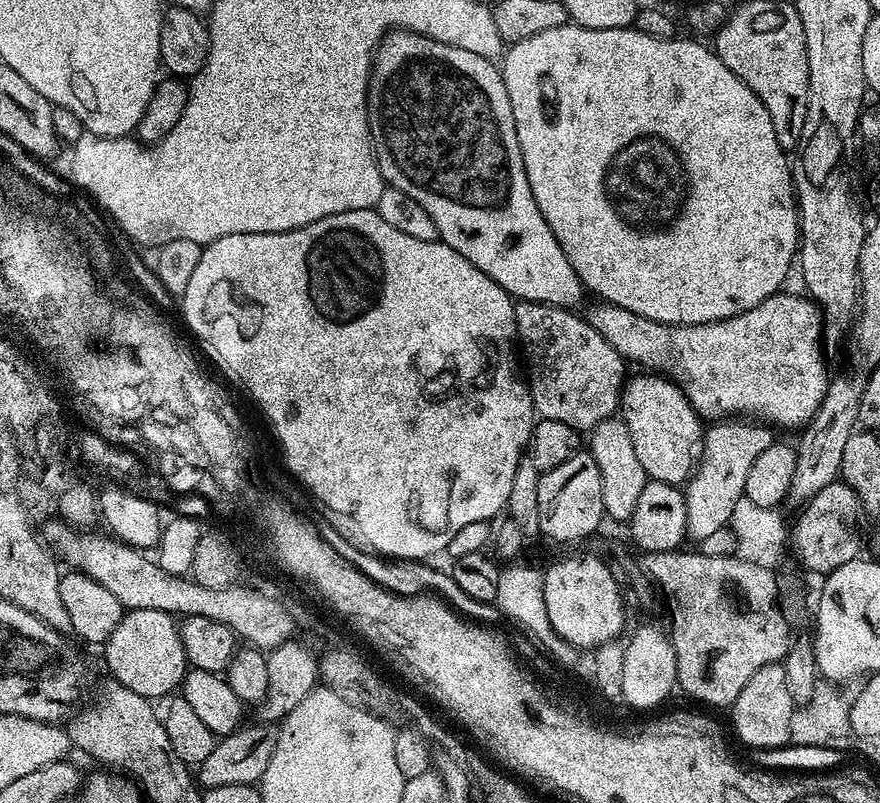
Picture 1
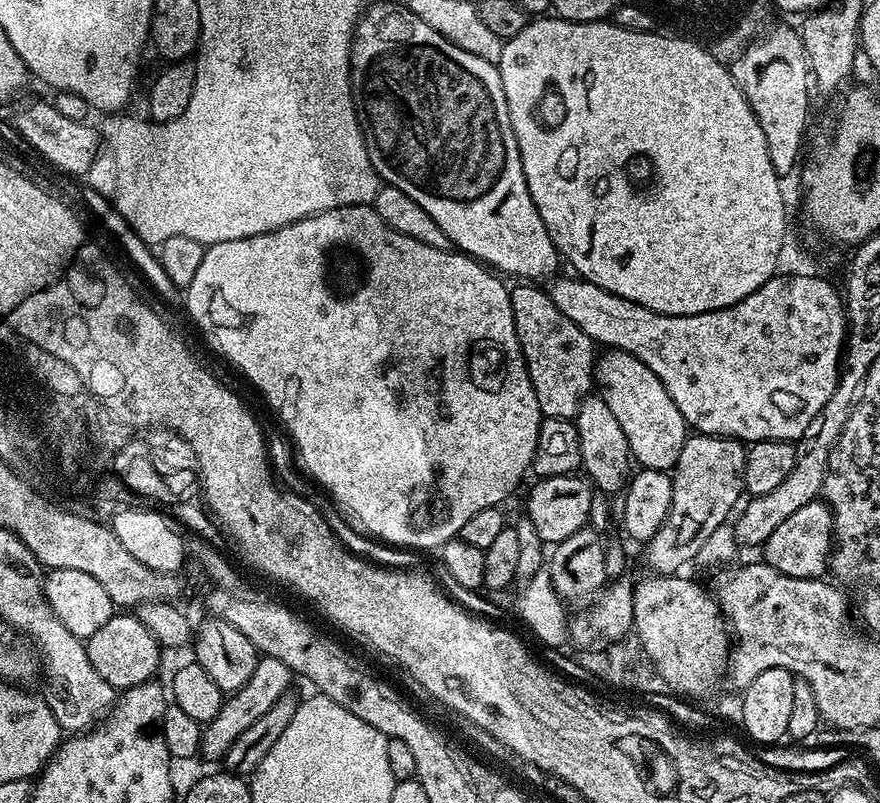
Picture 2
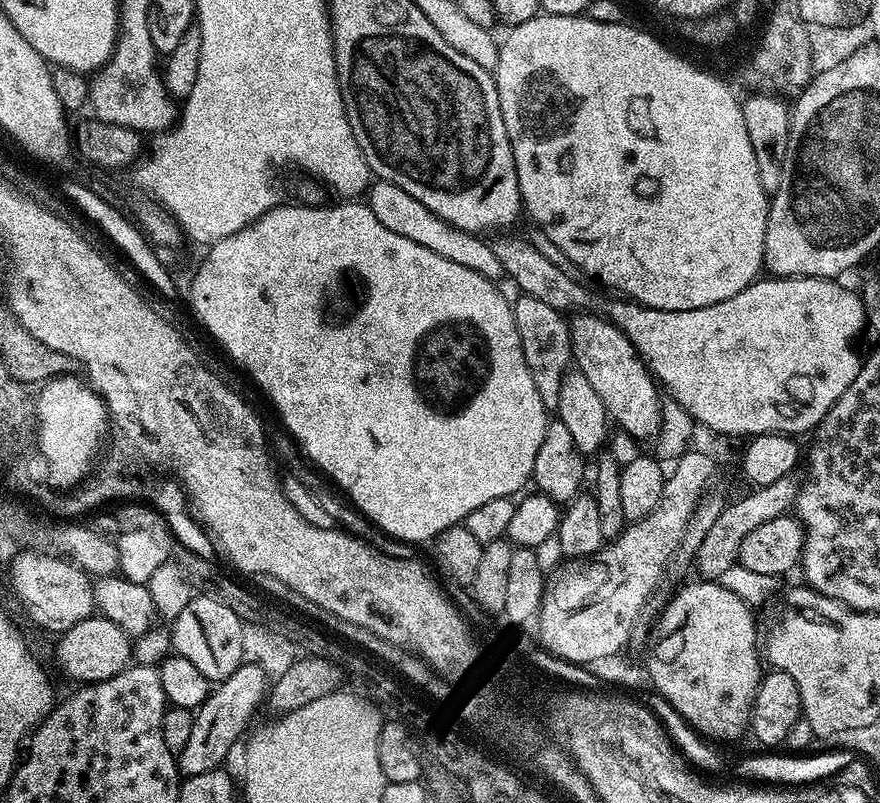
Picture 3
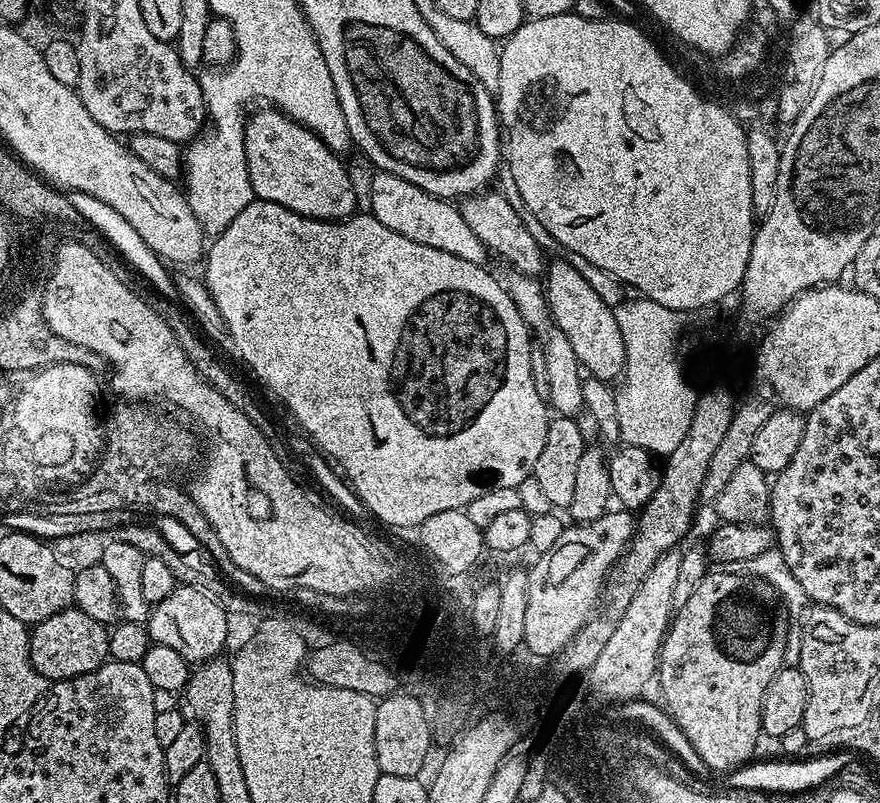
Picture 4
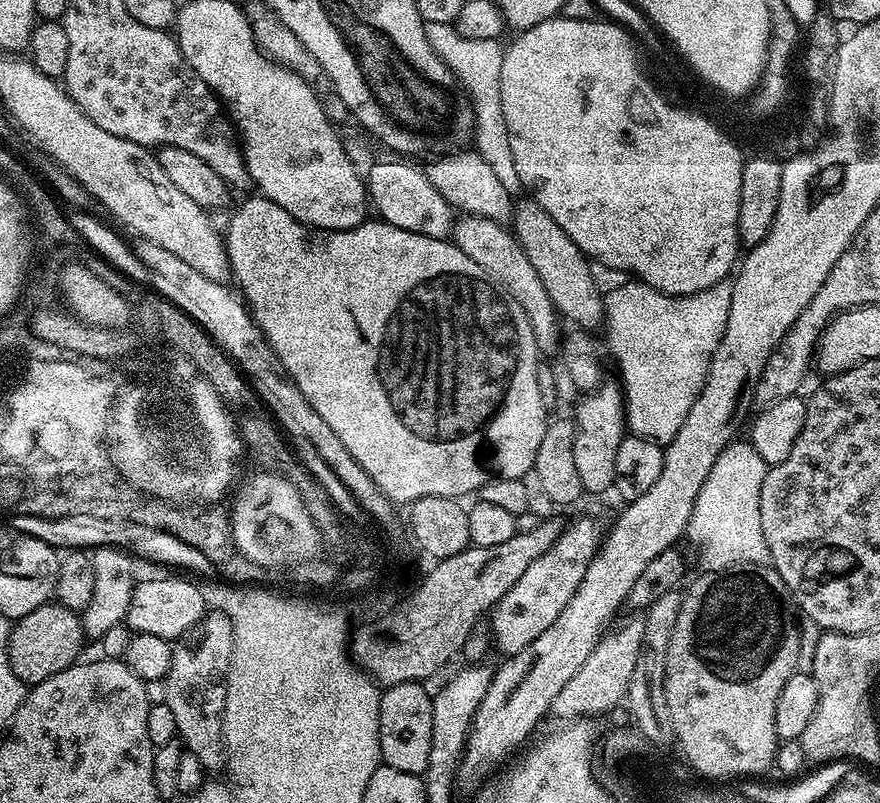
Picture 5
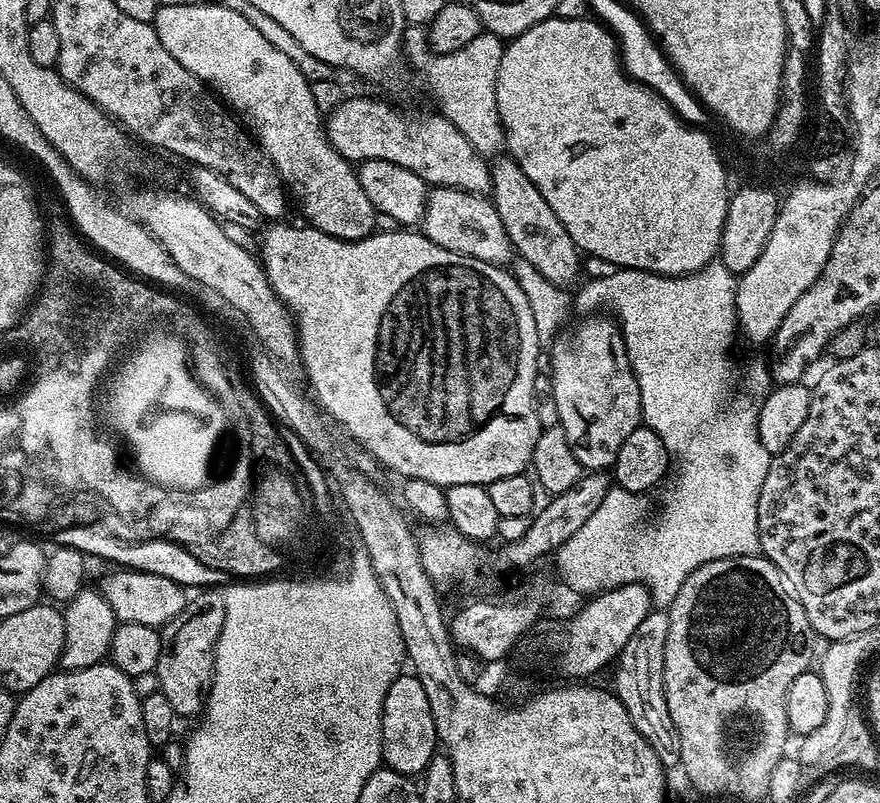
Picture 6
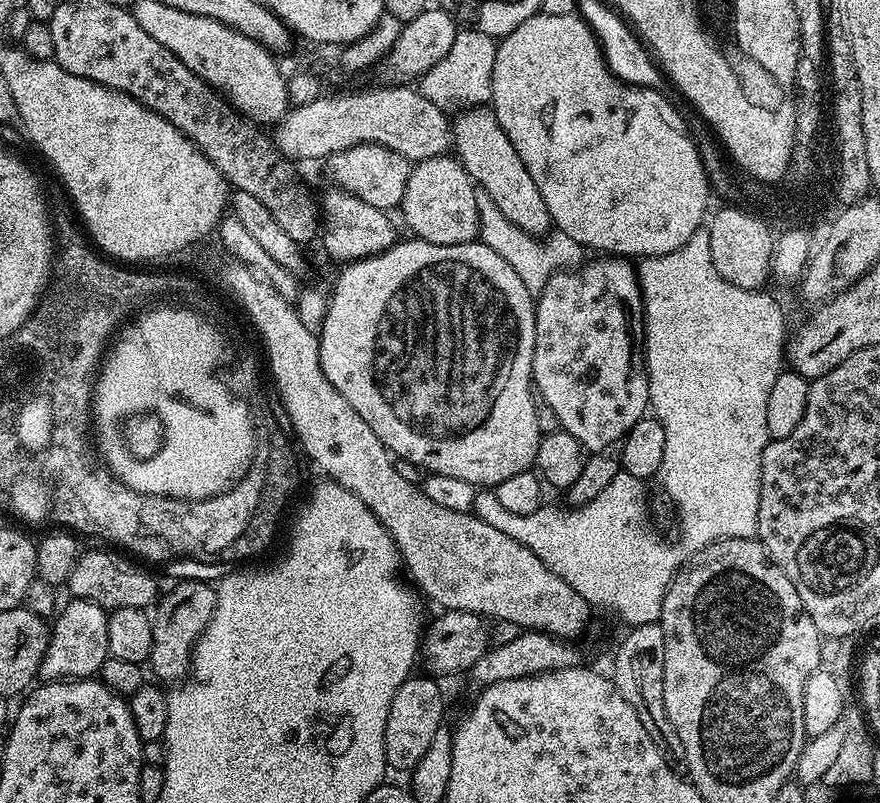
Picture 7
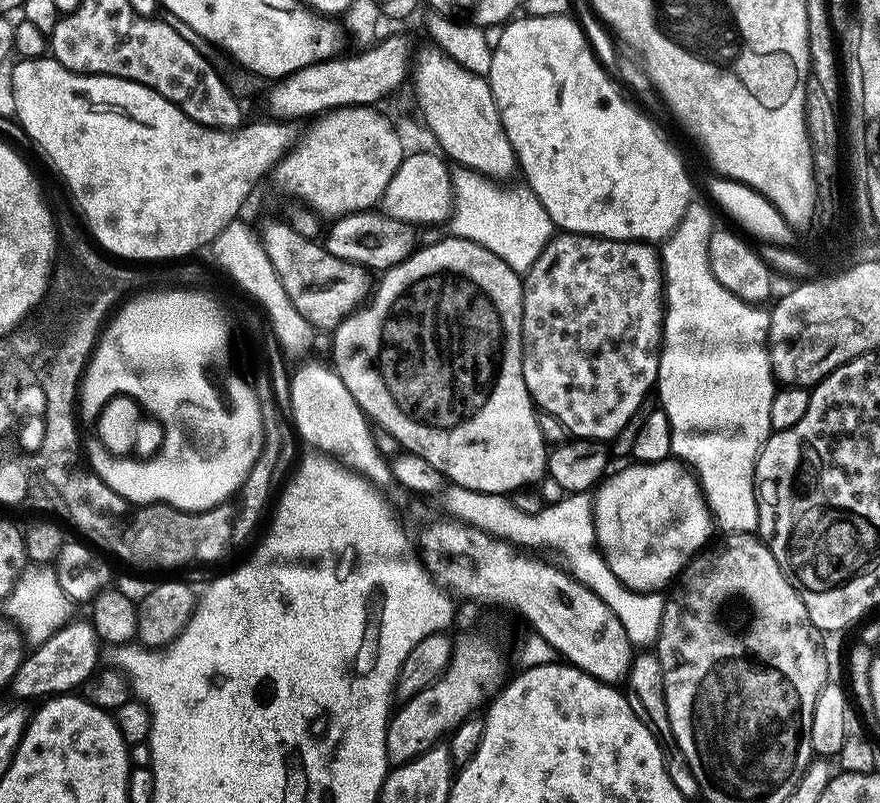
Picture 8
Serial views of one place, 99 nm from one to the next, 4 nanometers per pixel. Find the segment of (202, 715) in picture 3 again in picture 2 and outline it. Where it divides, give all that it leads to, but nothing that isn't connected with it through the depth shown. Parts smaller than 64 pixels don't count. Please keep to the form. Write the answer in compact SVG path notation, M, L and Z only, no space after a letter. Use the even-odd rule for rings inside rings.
M261 655L254 666L250 682L246 682L246 686L231 693L218 710L216 717L203 725L204 733L200 739L199 755L205 756L208 760L223 761L230 746L234 746L234 738L238 738L238 734L243 734L247 728L254 726L254 722L258 722L258 718L262 718L262 714L266 714L266 710L270 710L270 706L274 706L278 698L286 695L293 687L292 680L294 681L293 672L282 662L278 662L278 658Z

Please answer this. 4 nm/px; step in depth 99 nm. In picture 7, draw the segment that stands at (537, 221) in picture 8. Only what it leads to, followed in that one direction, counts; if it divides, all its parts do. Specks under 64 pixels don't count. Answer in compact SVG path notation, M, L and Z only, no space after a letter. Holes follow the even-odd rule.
M480 194L477 195L476 201L480 215L479 239L486 246L490 246L490 250L494 250L499 256L506 258L506 262L510 262L510 266L514 266L514 274L518 274L518 278L522 278L522 282L526 282L526 286L533 294L539 294L547 286L549 278L556 275L561 266L567 265L564 263L567 262L568 255L574 251L572 239L564 232L557 231L556 237L548 245L540 244L544 242L530 235L526 230L514 226L514 222L510 222L510 218L506 218L506 214L502 214L502 210L498 210L498 206L494 206L490 197Z

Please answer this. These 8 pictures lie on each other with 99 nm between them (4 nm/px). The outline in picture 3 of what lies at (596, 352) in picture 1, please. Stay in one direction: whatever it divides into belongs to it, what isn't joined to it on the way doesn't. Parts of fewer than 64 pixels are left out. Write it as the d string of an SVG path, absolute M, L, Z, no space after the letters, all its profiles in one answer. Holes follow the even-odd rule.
M523 294L517 297L512 304L512 313L518 326L518 338L522 342L522 354L526 358L526 366L530 366L530 378L534 378L538 398L542 398L545 408L554 410L558 406L560 381L574 364L572 330L565 313L554 306L546 306L546 302Z

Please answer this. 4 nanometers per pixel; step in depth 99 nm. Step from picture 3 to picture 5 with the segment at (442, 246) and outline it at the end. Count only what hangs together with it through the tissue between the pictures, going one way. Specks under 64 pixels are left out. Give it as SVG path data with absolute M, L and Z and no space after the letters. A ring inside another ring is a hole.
M388 158L366 172L368 198L373 209L378 211L379 219L385 224L393 224L402 230L426 234L430 238L445 239L451 233L454 223L454 210L438 194L430 182L427 171L415 168L415 163L400 158ZM401 160L401 161L400 161ZM408 163L408 164L403 164Z

